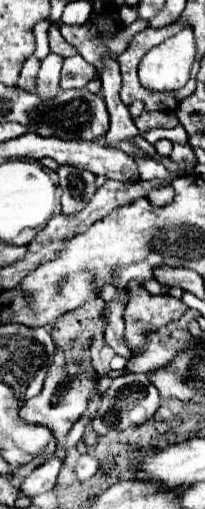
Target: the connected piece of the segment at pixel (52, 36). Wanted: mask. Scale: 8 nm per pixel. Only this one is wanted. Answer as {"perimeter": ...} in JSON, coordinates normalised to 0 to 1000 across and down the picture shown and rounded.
{"perimeter":[[[254,45],[254,51],[244,51],[234,71],[249,102],[283,106],[283,110],[332,114],[332,110],[361,110],[361,106],[380,102],[361,90],[341,90],[341,86],[332,86],[332,83],[302,75],[288,51],[278,51],[268,45]]]}

